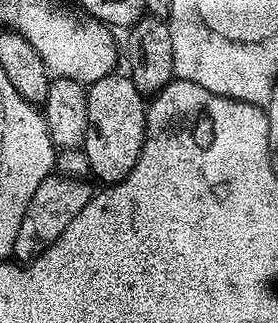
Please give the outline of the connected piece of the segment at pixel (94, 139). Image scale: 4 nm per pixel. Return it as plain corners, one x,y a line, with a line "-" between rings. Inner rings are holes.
113,72
102,76
102,80
91,83
87,87
88,103
86,112
88,113
88,127
84,137
83,151
86,160
90,160
90,168
95,177
101,178
101,183
111,184
121,182
126,175
138,164
138,156
142,152
144,143
144,133
146,132
146,98
134,88
131,78
124,72

